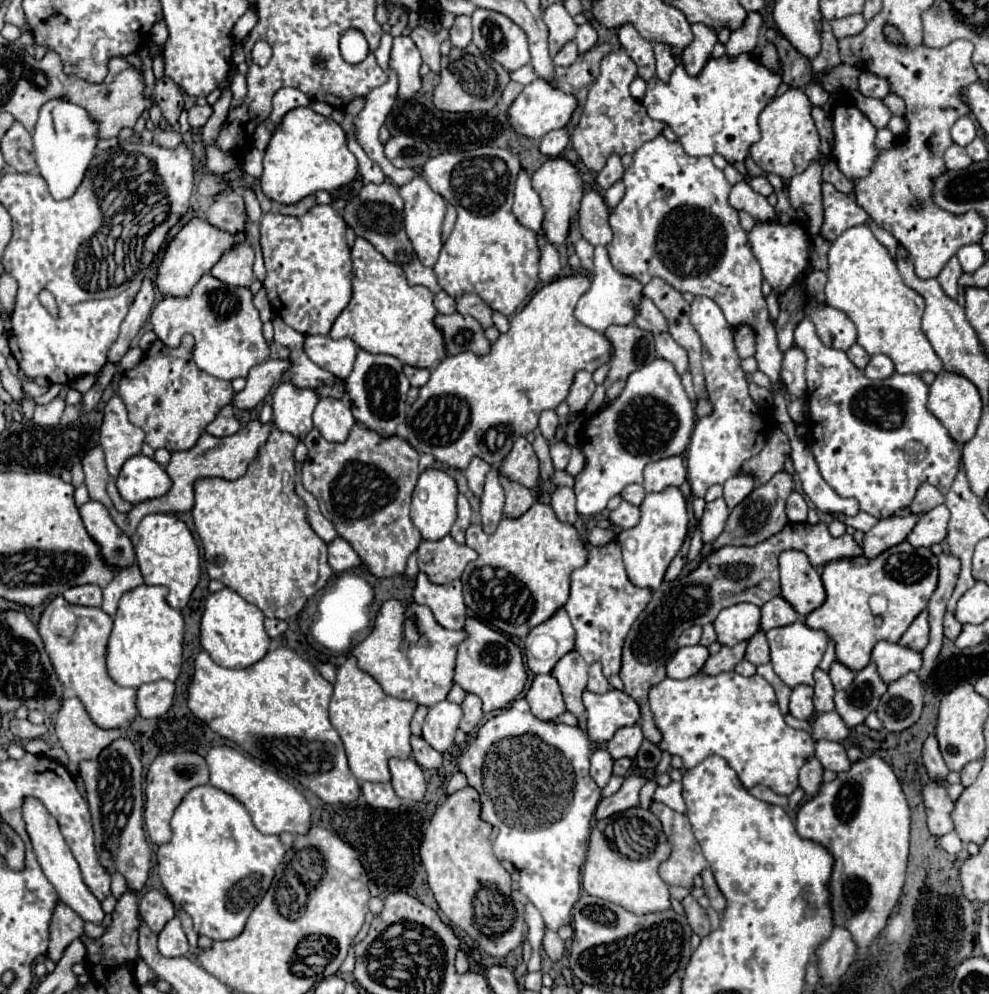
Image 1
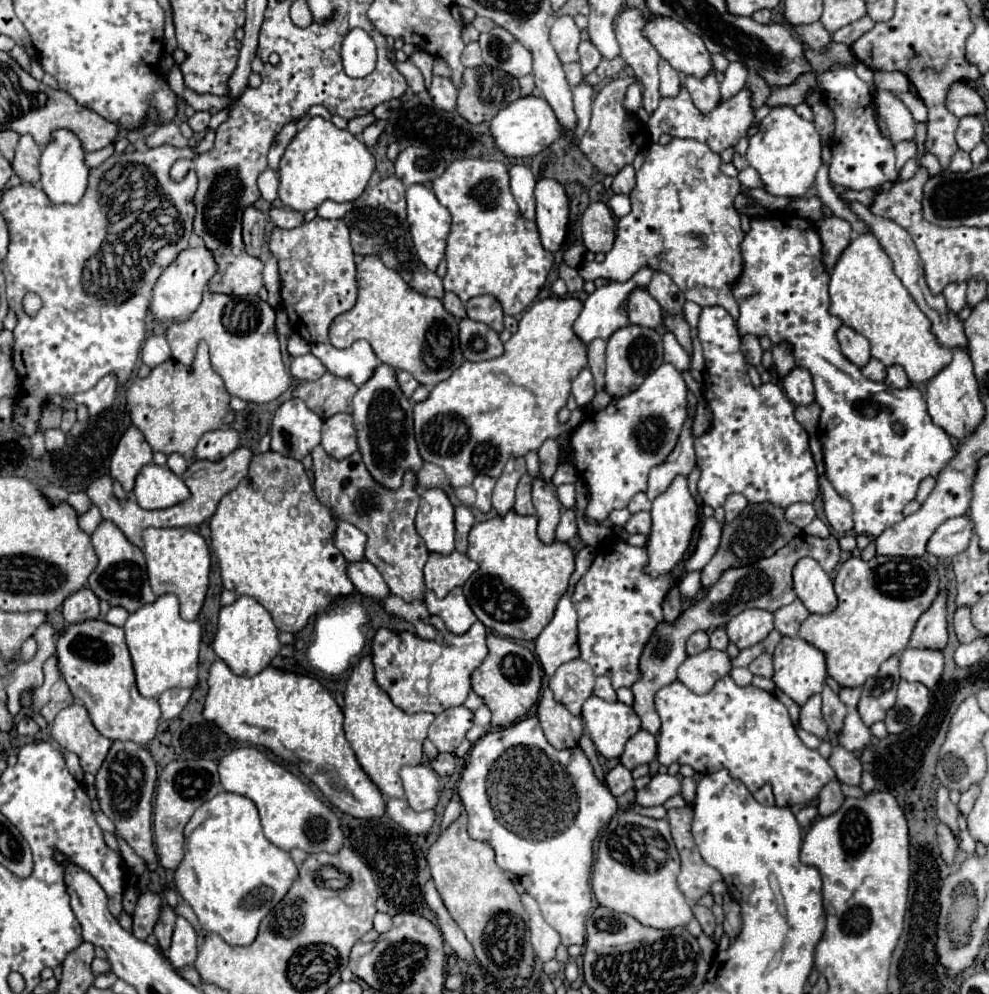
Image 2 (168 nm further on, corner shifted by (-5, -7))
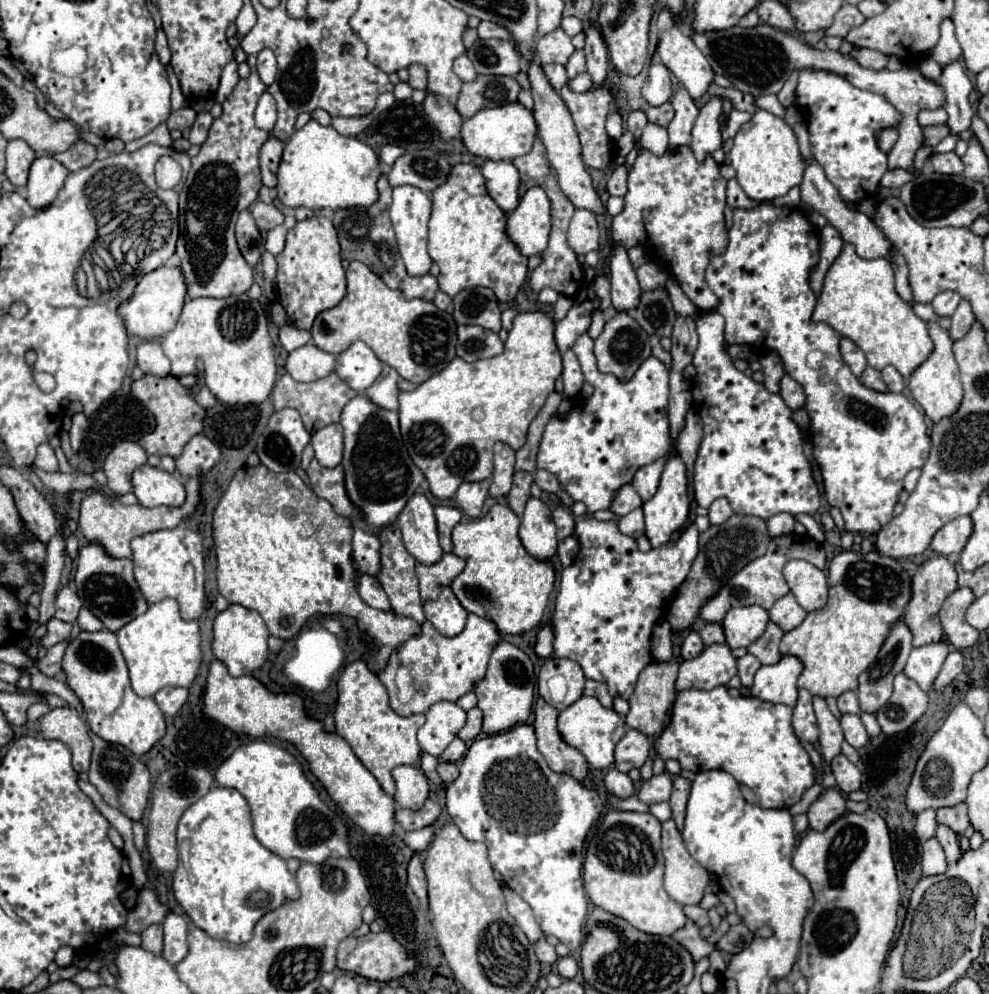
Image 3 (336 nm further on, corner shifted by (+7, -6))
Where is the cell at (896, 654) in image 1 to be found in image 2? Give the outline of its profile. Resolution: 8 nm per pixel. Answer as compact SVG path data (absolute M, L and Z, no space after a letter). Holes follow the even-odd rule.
M911 649L901 653L901 677L907 681L919 681L929 689L935 689L943 673L943 653L933 649Z

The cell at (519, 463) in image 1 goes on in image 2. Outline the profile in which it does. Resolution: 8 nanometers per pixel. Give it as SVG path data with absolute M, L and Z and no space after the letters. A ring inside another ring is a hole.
M535 479L533 481L533 505L537 509L537 519L539 519L537 537L549 545L555 541L555 529L561 517L561 503L557 499L555 489Z

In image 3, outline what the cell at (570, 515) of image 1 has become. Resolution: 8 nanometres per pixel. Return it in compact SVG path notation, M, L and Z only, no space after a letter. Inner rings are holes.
M557 506L557 508L553 510L553 522L555 522L555 526L557 526L557 538L559 538L559 540L563 540L563 538L567 538L567 536L573 534L575 518L573 518L573 514L571 514L567 508Z

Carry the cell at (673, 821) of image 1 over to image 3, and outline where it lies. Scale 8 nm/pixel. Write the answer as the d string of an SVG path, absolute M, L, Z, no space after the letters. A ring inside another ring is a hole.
M667 820L663 822L663 856L665 856L665 890L667 894L679 902L681 906L685 904L699 904L701 898L703 898L703 892L707 886L711 886L711 876L709 872L689 856L685 844L683 844L683 838L681 838L681 832L675 824L675 820Z

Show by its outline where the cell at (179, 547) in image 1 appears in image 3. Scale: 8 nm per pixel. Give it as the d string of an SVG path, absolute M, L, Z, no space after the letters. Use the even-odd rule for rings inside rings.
M177 526L173 530L157 530L137 536L131 542L135 580L149 604L163 598L175 598L181 608L183 620L197 620L205 606L205 568L203 568L203 546L201 538L185 528Z

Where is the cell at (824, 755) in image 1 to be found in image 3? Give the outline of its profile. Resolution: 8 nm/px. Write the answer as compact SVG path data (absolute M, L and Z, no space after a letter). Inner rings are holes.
M843 754L835 756L835 760L831 760L831 770L837 780L837 788L843 794L849 794L849 792L861 788L861 772Z

